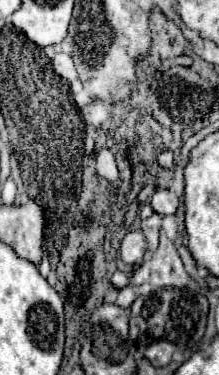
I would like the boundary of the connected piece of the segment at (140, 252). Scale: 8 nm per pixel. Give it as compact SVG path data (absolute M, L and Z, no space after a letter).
M133 230L133 232L127 232L123 242L121 242L121 260L127 262L127 264L137 264L143 260L145 252L147 252L147 240L145 240L145 234L143 230Z

